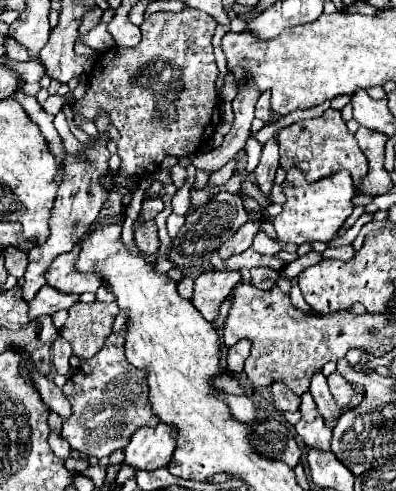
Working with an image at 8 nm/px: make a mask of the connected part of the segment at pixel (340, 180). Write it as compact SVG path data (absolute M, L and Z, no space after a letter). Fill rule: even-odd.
M292 166L290 170L286 170L282 192L286 196L286 202L282 204L282 212L274 216L272 222L276 226L278 240L284 240L284 242L294 242L298 246L314 240L328 242L334 238L336 230L344 224L344 220L352 214L354 184L348 172L336 172L316 182L308 182L302 170L298 170L298 166Z

